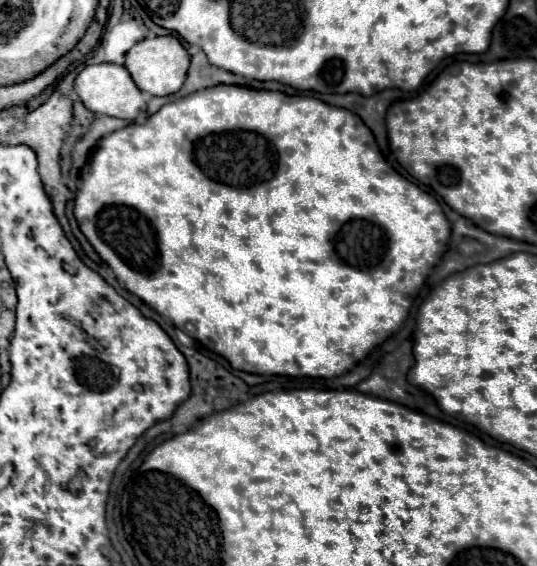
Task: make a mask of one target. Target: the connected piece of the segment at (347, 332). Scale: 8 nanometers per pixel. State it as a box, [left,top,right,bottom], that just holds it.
[73,84,451,378]

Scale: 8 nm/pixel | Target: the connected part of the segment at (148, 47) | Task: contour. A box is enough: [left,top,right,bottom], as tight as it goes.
[125,36,189,96]

